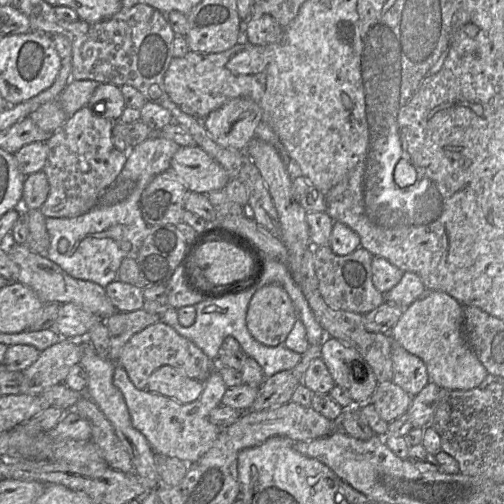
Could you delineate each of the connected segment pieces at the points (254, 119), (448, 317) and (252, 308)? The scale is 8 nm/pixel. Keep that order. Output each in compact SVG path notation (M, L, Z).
M234 98L212 111L201 121L210 137L219 146L245 152L248 144L255 137L257 125L262 121L262 110L256 102L249 98Z
M427 291L423 297L404 308L389 335L407 352L418 356L425 363L429 382L436 384L441 389L470 390L478 387L489 374L465 339L462 304L445 292Z
M278 284L262 286L249 302L247 329L255 340L266 346L283 343L295 321L295 307L287 292Z

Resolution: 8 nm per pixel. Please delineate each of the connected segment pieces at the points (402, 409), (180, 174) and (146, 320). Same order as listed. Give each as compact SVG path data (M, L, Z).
M388 381L378 383L370 402L379 416L390 423L408 411L412 398L401 387Z
M198 146L180 147L170 162L170 169L190 192L208 194L222 190L229 175L210 155Z
M143 309L130 312L115 312L105 320L109 331L109 358L117 362L119 352L131 336L160 320L160 314L151 314Z

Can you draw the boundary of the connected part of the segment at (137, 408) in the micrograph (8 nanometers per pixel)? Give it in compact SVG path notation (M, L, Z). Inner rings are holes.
M119 364L115 365L113 384L124 397L133 427L143 434L154 453L178 458L187 464L195 463L210 449L222 430L209 420L211 410L221 405L227 389L218 370L214 370L203 383L204 389L201 395L187 404L152 393L147 389L136 388L125 369Z

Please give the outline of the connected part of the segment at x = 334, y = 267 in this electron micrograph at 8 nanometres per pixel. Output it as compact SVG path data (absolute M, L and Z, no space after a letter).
M329 246L314 247L314 267L319 292L325 303L334 310L350 311L360 315L379 307L385 300L372 283L371 263L374 256L361 246L350 254L339 256Z

